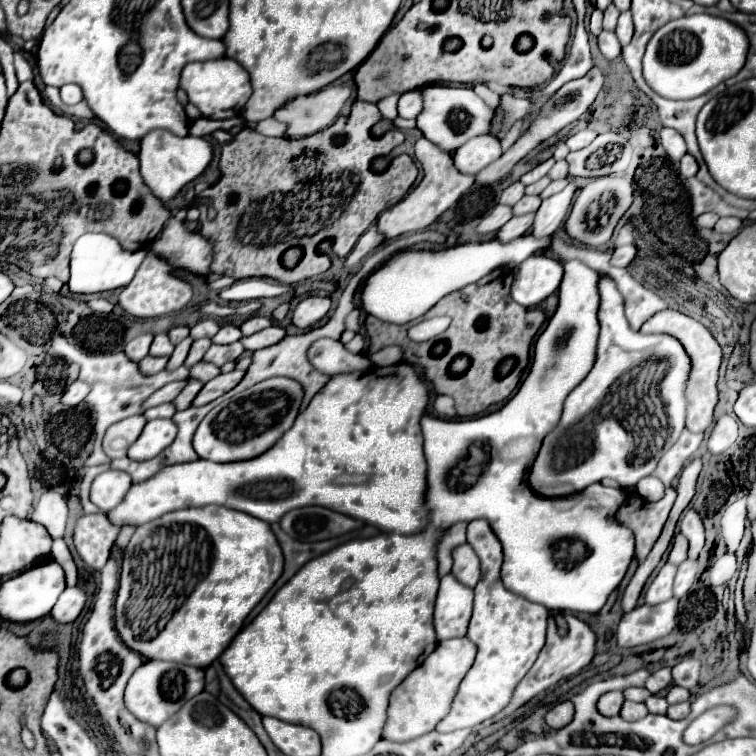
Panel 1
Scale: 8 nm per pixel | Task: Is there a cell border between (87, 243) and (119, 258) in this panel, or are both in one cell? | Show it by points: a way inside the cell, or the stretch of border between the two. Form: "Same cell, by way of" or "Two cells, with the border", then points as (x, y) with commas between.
Same cell, by way of (103, 256)

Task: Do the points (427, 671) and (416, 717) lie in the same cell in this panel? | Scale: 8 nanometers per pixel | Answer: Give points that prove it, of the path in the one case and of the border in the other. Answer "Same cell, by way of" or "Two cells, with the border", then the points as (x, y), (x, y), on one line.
Same cell, by way of (422, 694)

